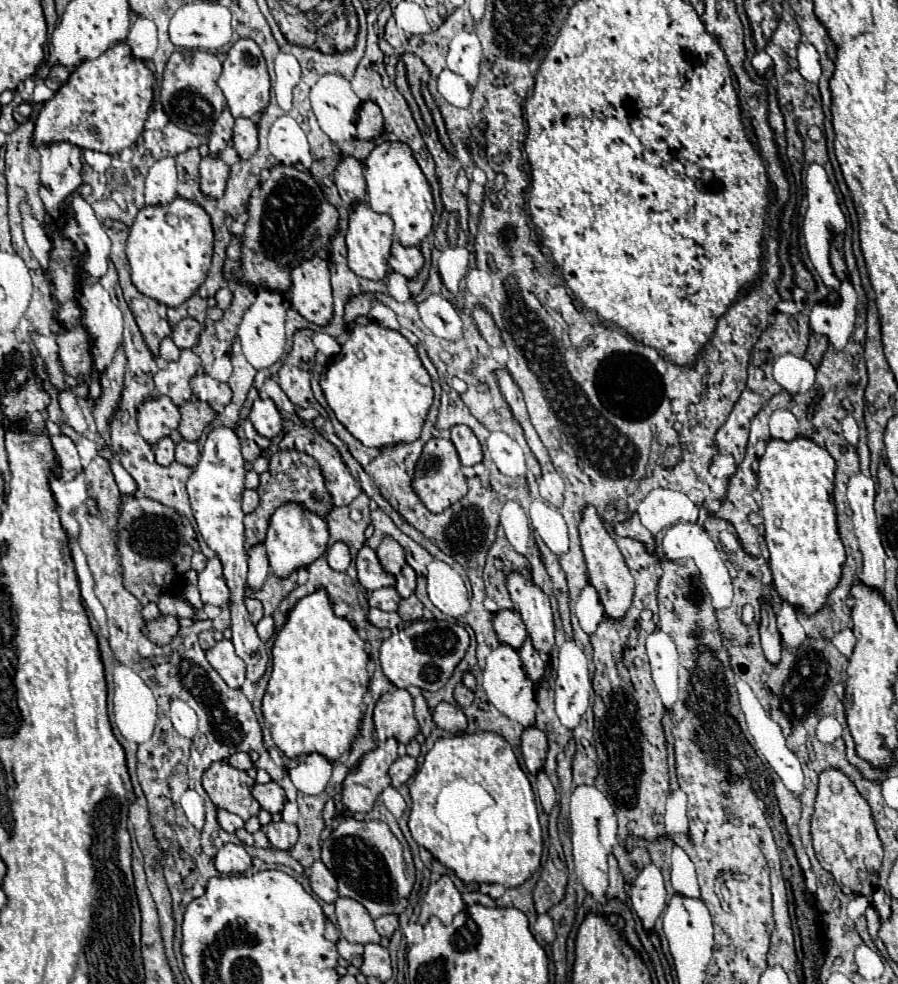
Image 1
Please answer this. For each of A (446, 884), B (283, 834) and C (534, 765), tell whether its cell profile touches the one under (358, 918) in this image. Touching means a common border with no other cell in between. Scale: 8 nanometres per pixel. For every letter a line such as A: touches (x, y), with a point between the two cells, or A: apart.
A: apart
B: apart
C: apart

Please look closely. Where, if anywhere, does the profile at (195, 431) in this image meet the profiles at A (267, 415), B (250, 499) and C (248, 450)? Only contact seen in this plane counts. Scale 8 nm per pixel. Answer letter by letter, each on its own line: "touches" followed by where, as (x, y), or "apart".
A: apart
B: apart
C: apart

